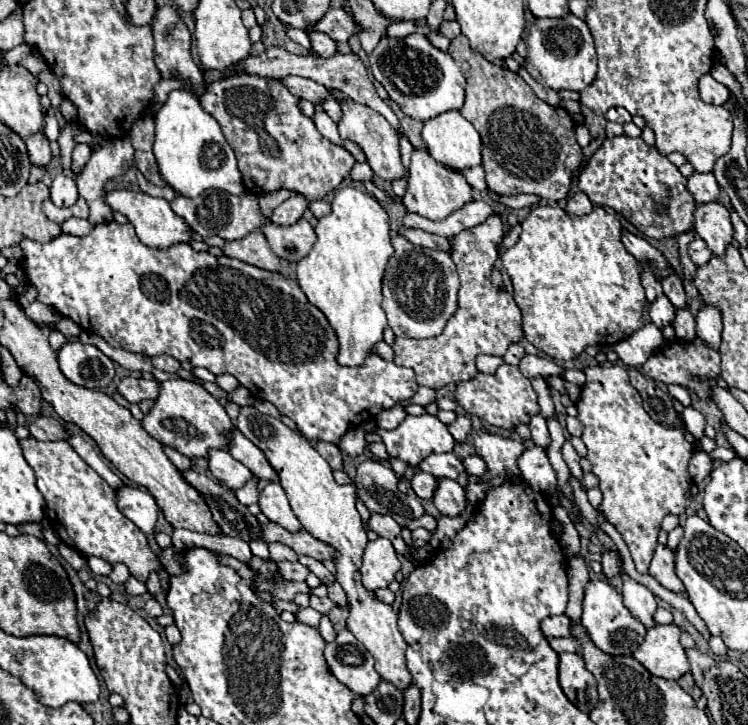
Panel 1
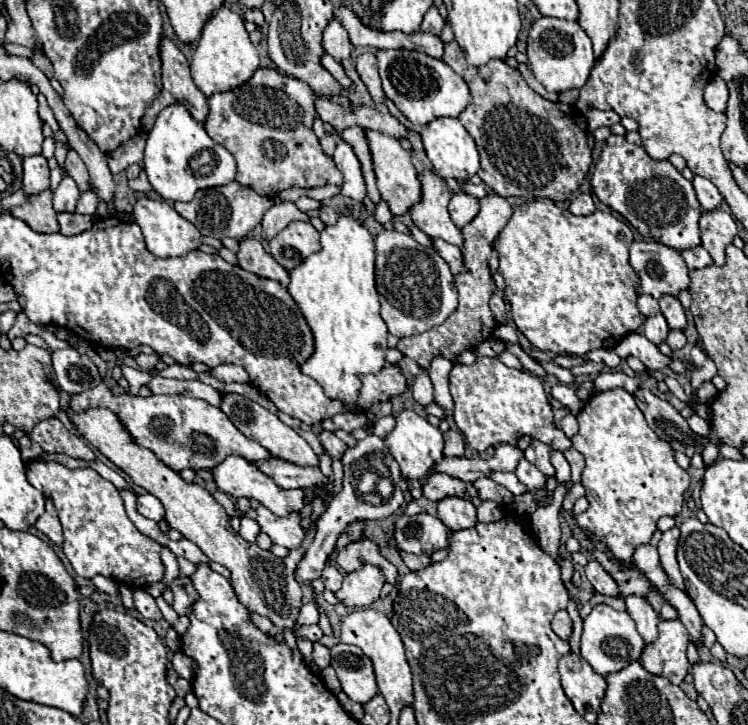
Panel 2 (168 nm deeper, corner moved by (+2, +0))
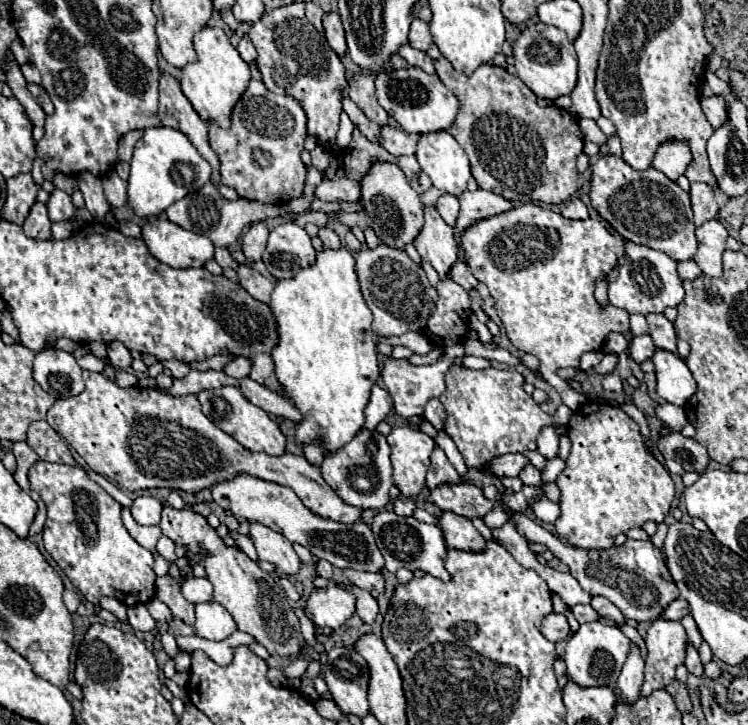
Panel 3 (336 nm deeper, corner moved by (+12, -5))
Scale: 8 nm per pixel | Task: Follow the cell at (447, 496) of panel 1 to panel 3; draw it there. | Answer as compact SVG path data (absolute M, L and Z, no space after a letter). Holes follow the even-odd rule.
M444 510L440 516L440 530L444 532L444 540L448 544L448 548L456 548L456 550L484 550L486 542L480 536L480 532L474 528L474 524L464 518L464 516L456 516L454 512Z

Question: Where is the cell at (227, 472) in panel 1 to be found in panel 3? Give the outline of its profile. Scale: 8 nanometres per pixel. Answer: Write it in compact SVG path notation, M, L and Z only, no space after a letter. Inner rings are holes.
M240 474L240 476L234 476L232 480L214 484L210 492L214 502L226 508L228 512L232 512L236 518L240 516L240 518L246 518L248 522L254 520L254 522L266 524L272 530L284 534L290 542L298 542L306 546L314 556L328 560L332 566L340 570L352 568L362 572L378 572L384 566L384 558L380 550L376 548L372 530L364 522L342 524L334 520L324 520L318 514L310 512L294 494L292 488L272 484L266 480L256 480L254 476L248 476L248 474Z

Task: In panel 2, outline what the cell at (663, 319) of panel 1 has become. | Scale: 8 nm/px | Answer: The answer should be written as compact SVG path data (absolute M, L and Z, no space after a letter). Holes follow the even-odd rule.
M662 313L646 319L646 323L644 323L644 337L648 341L652 341L654 345L660 345L666 339L668 331L670 329L668 329L668 323L666 323L666 319L664 319Z

